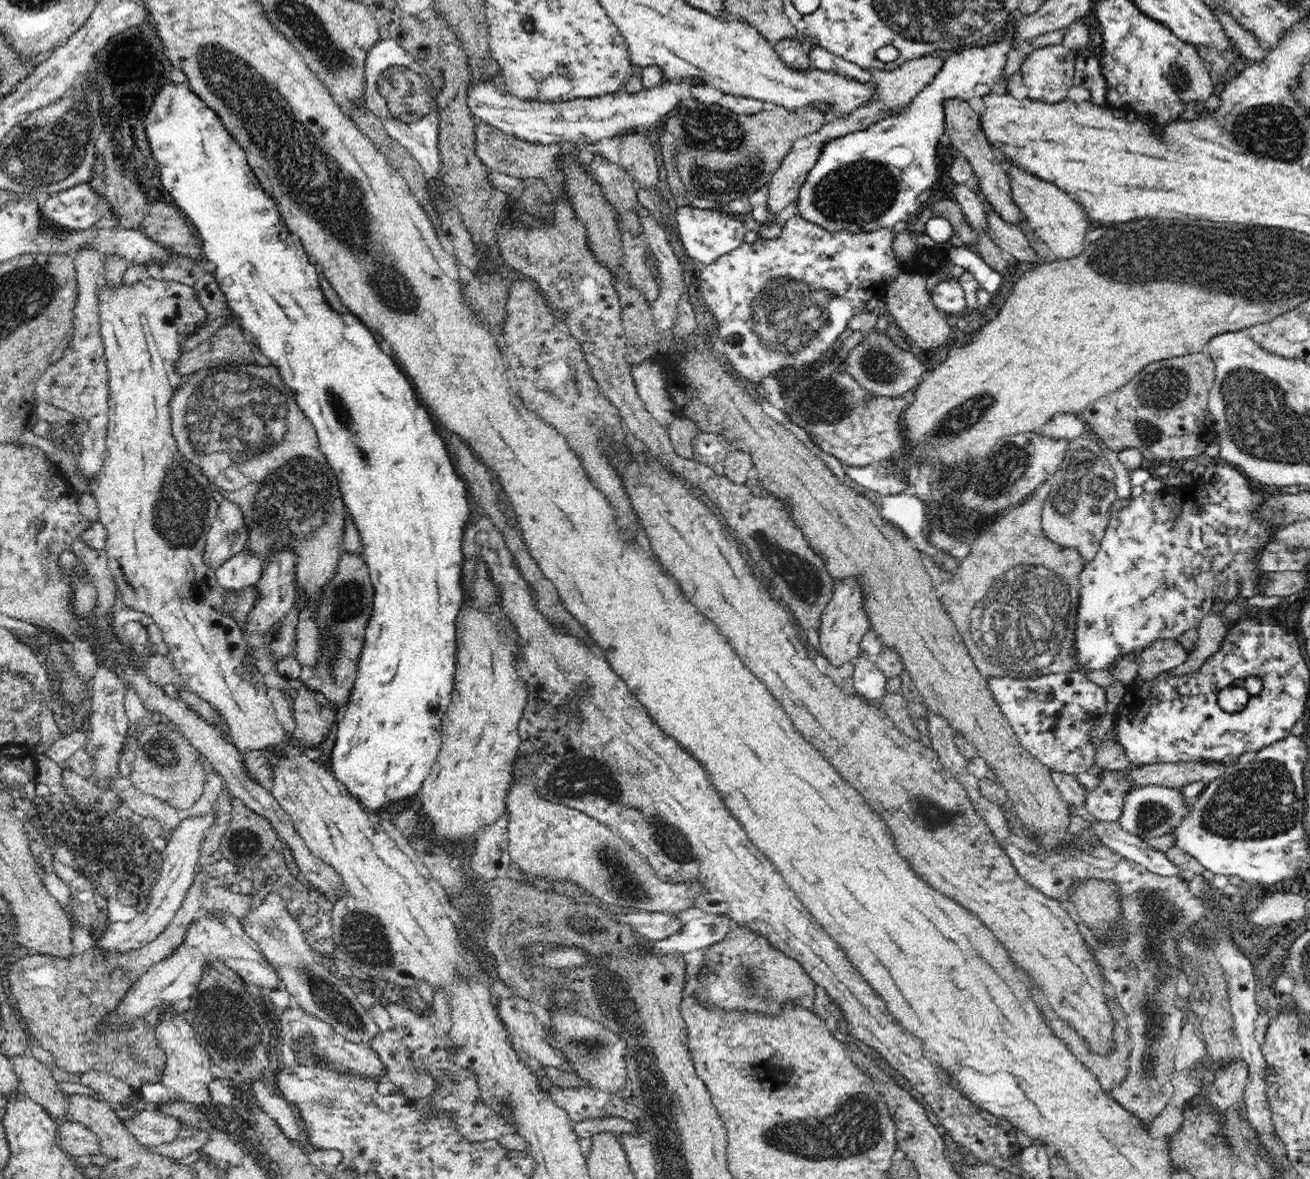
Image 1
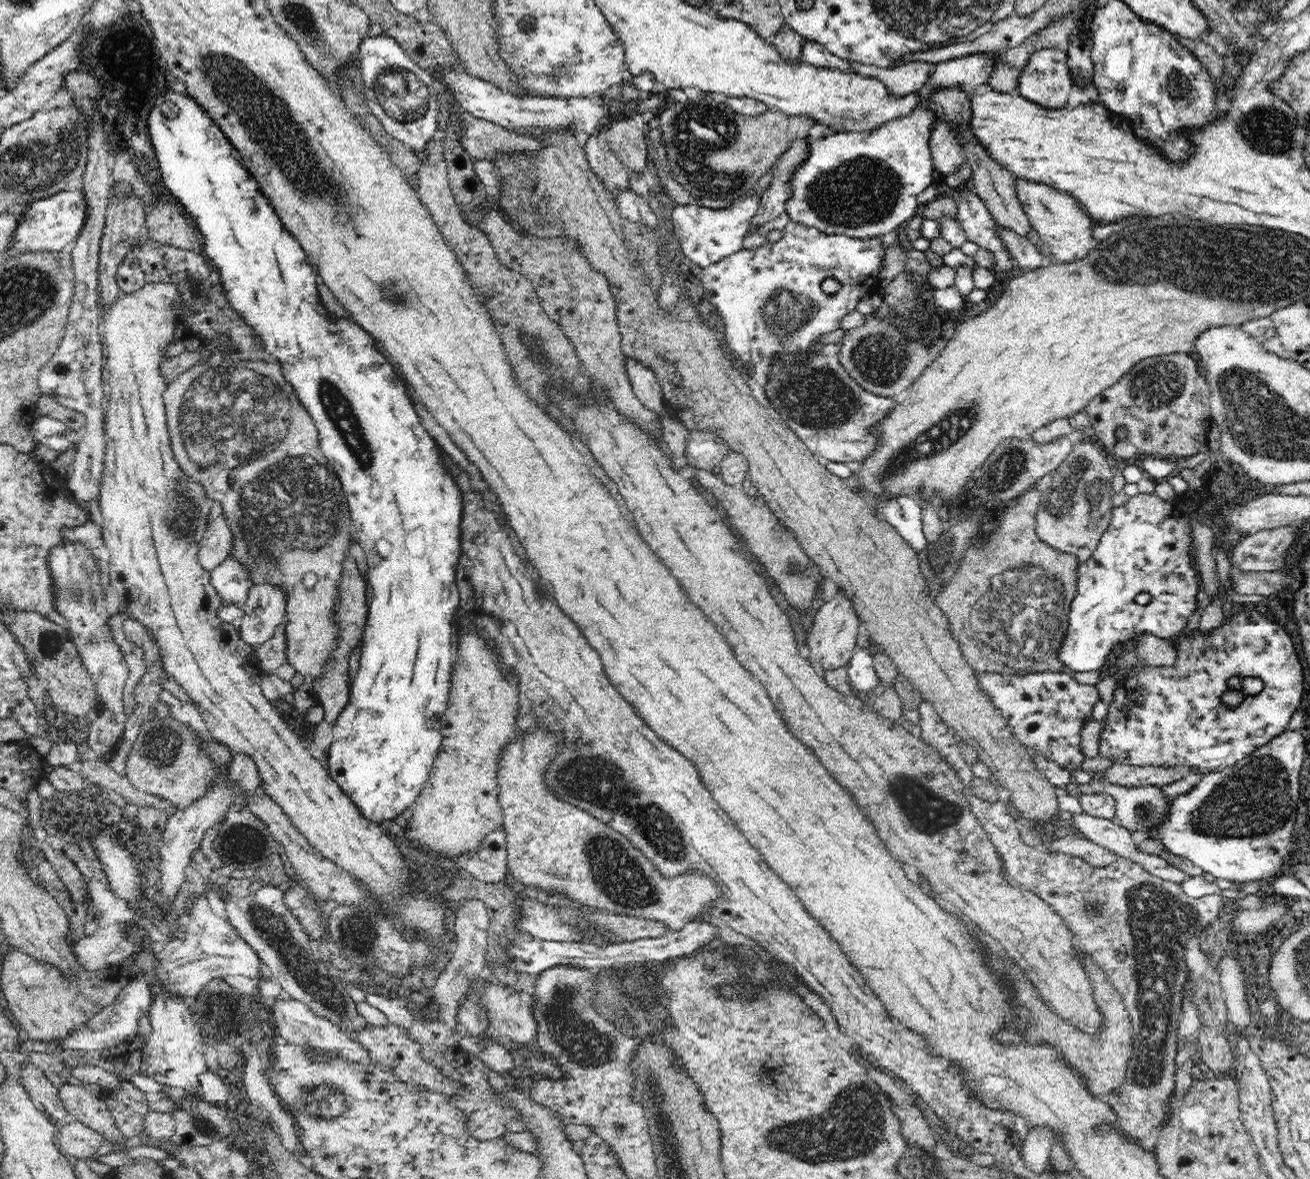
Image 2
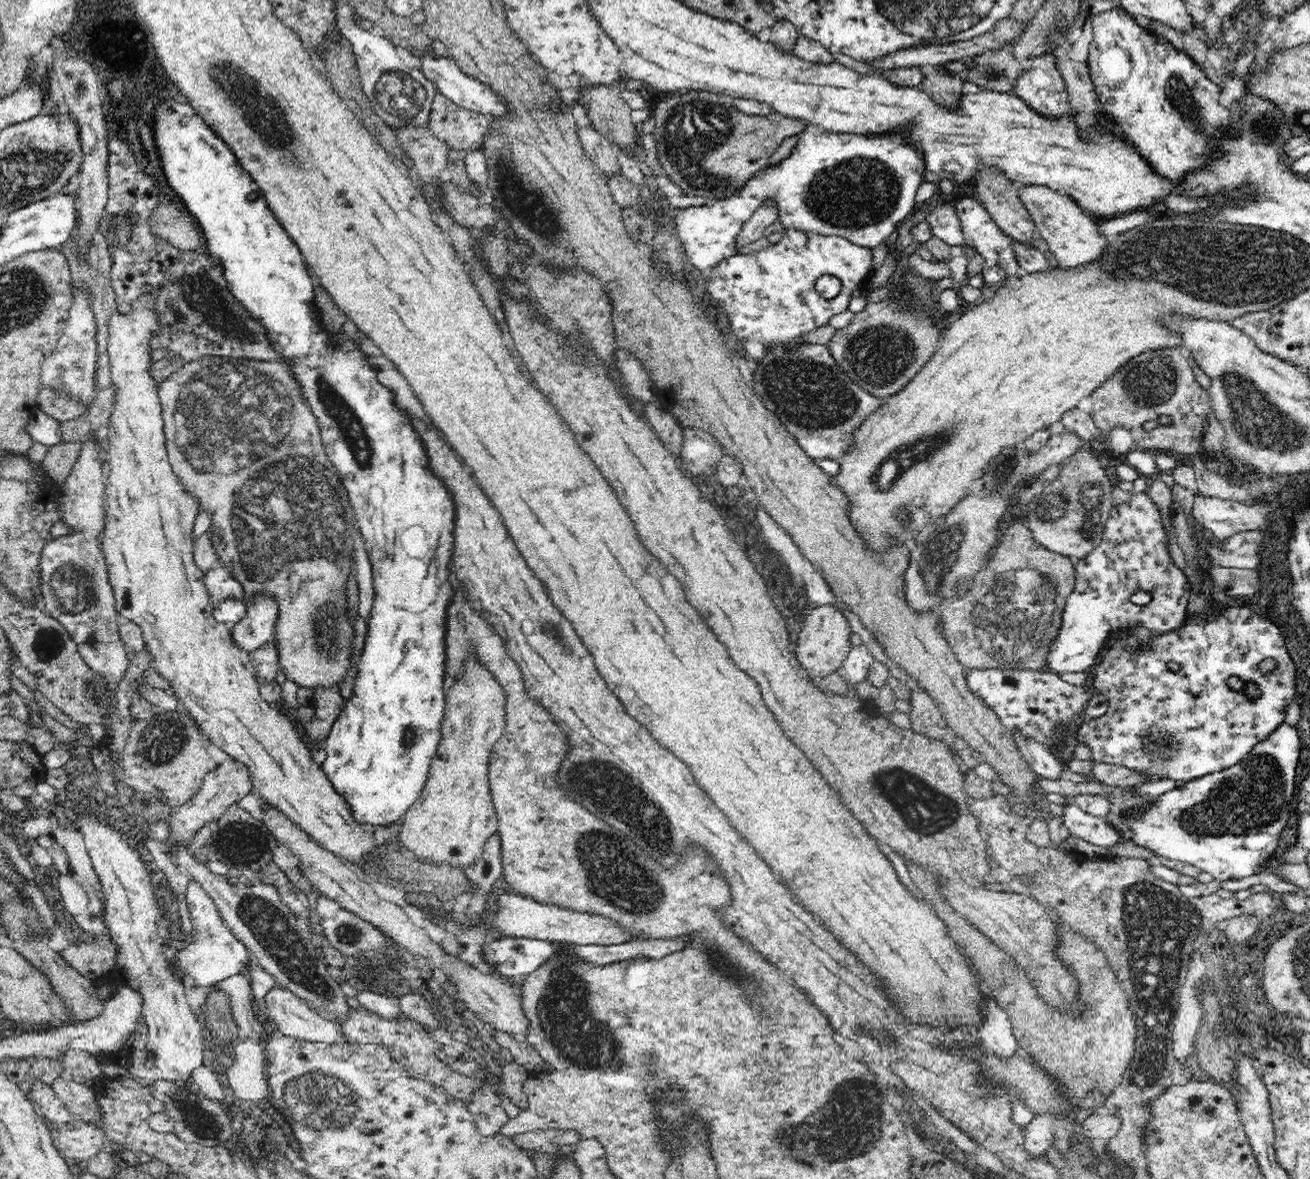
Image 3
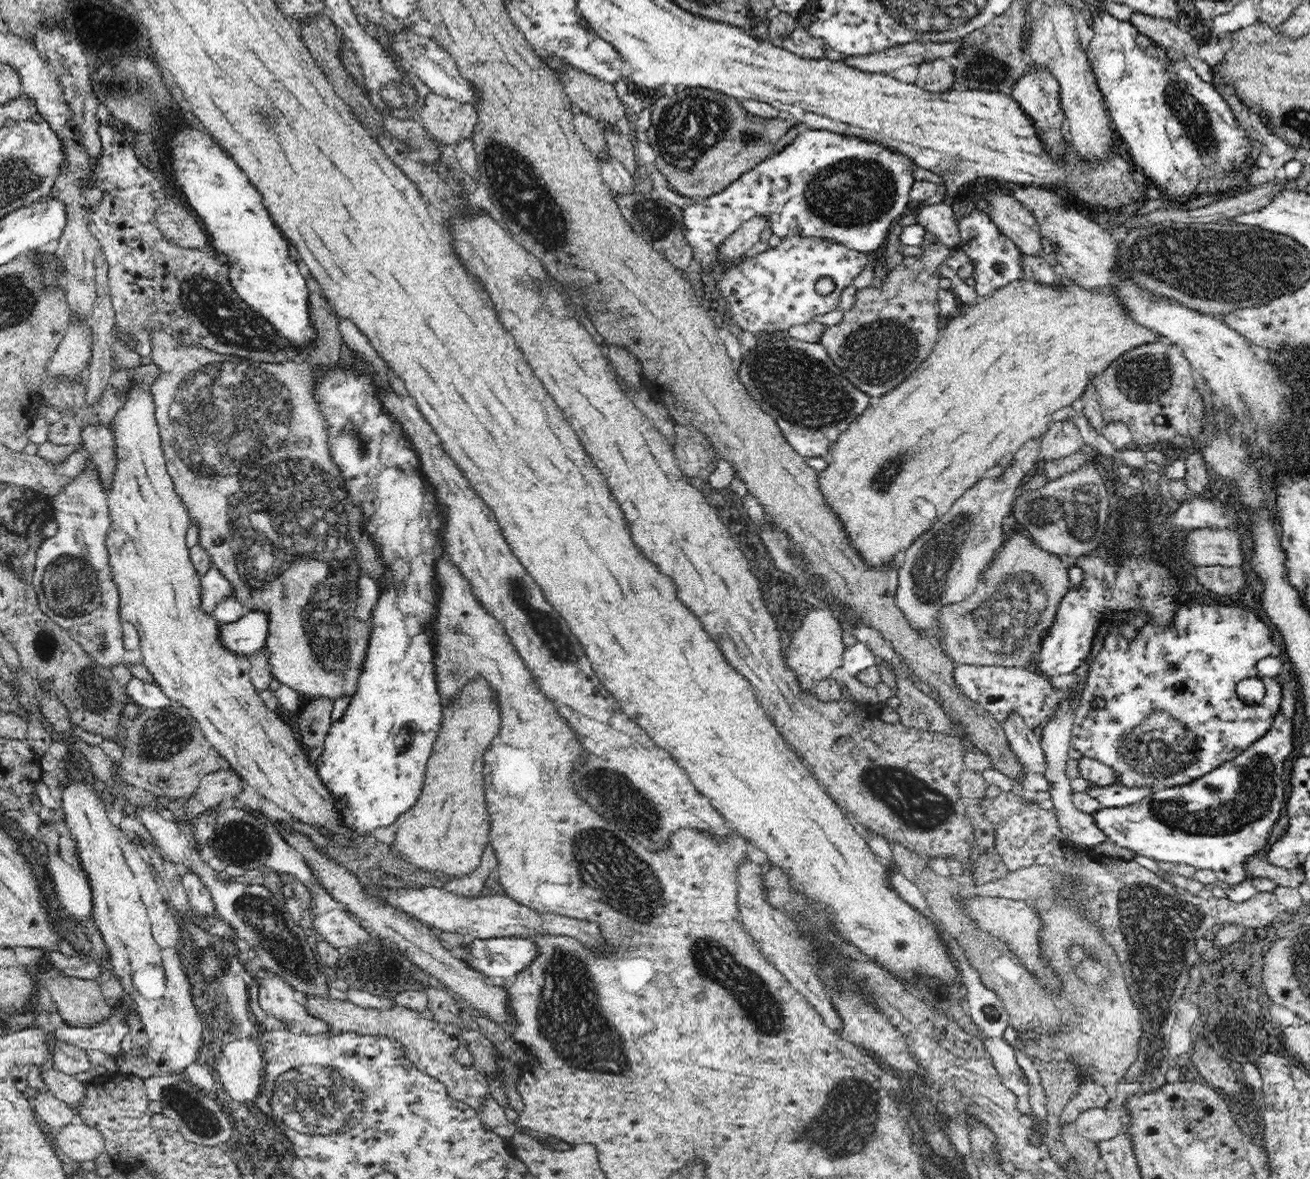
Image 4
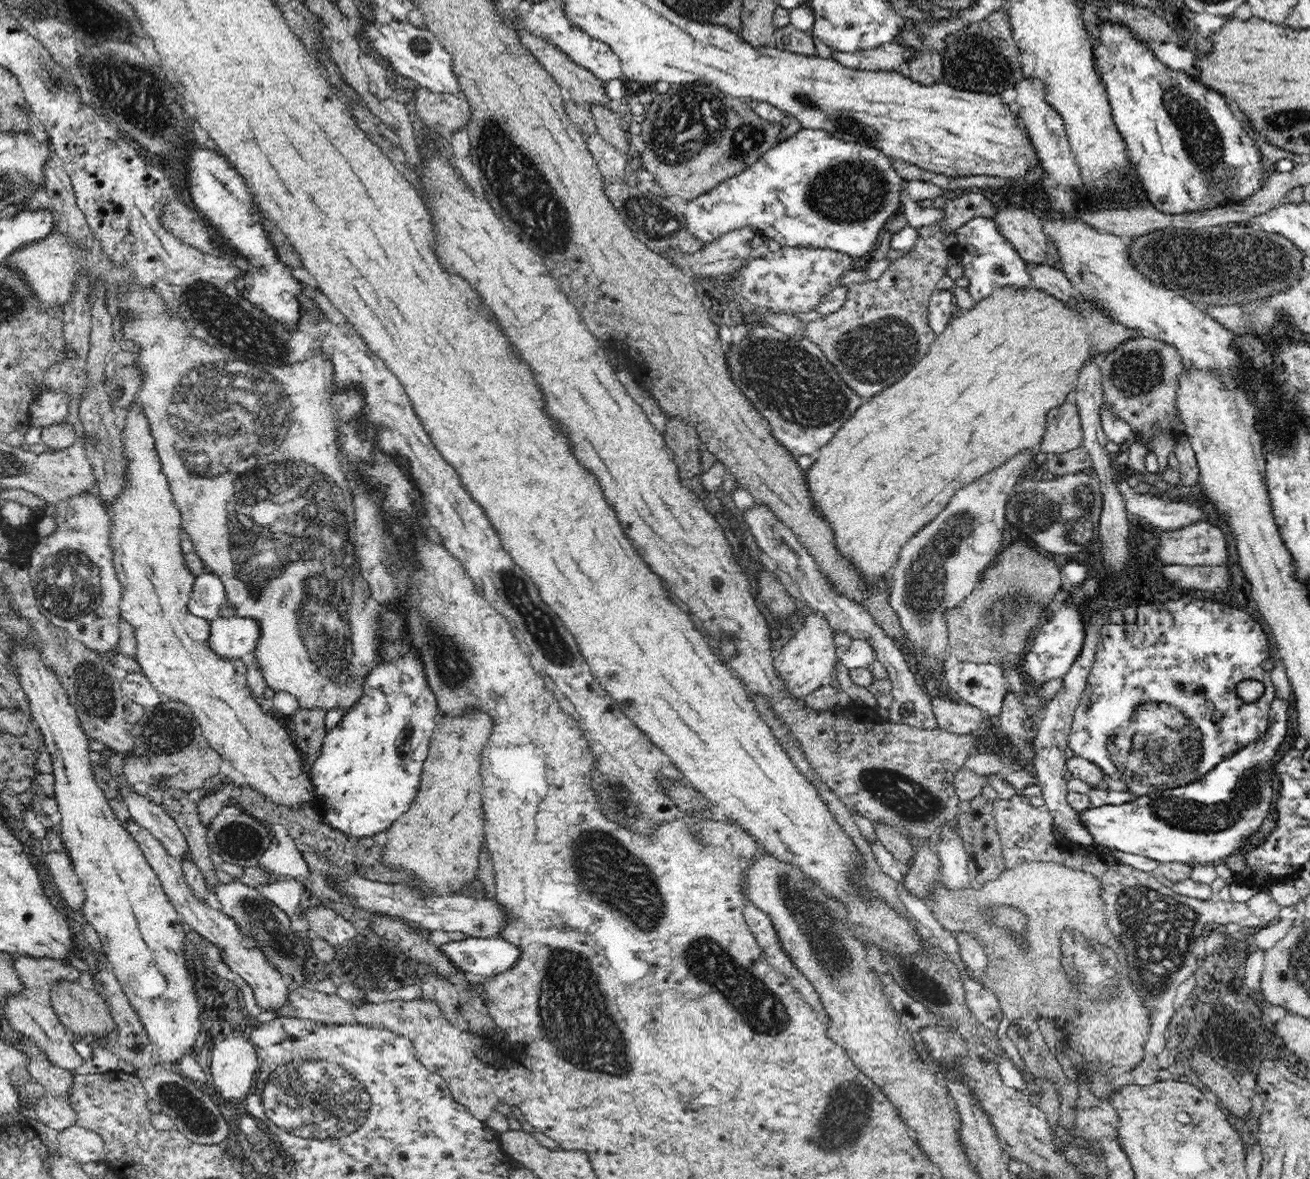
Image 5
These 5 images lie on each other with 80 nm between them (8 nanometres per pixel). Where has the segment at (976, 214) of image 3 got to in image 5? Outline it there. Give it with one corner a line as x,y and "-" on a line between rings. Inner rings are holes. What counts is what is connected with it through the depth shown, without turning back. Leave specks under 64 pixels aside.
971,217
964,224
960,224
955,233
957,244
960,246
961,263
966,267
965,278
970,281
968,290
976,303
1006,285
1032,285
1032,280
1026,273
1026,261
1020,256
1017,248
998,232
993,218

